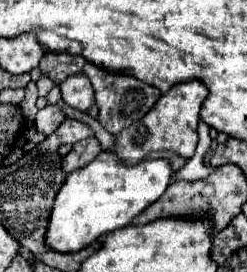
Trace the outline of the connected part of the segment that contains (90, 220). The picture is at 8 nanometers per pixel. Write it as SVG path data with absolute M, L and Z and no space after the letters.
M102 151L84 169L70 173L60 187L48 219L46 245L58 253L76 253L98 237L128 227L140 211L160 199L170 177L172 169L166 159L148 159L128 169L128 165L116 161L112 151Z

